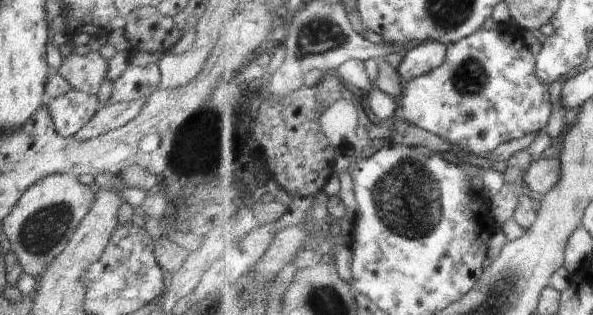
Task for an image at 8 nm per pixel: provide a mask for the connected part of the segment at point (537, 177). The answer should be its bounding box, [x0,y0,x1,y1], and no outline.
[526,158,561,197]

